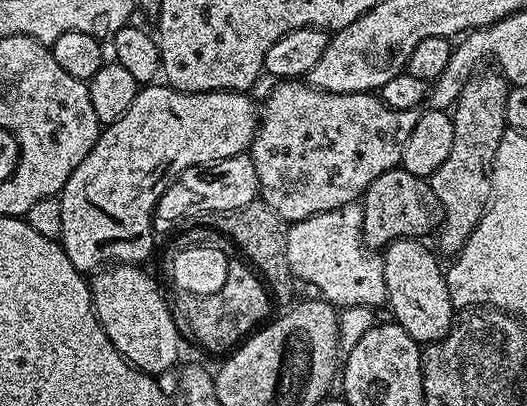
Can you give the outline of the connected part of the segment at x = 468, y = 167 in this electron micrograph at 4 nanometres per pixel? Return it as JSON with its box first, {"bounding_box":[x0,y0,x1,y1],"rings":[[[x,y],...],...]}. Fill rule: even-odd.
{"bounding_box":[429,71,509,255],"rings":[[[480,71],[468,79],[459,92],[451,122],[453,123],[453,151],[445,163],[429,179],[433,195],[437,195],[443,215],[437,230],[440,254],[458,255],[473,231],[481,223],[491,203],[491,172],[497,155],[497,147],[503,134],[508,132],[507,91],[509,82],[498,71]]]}

